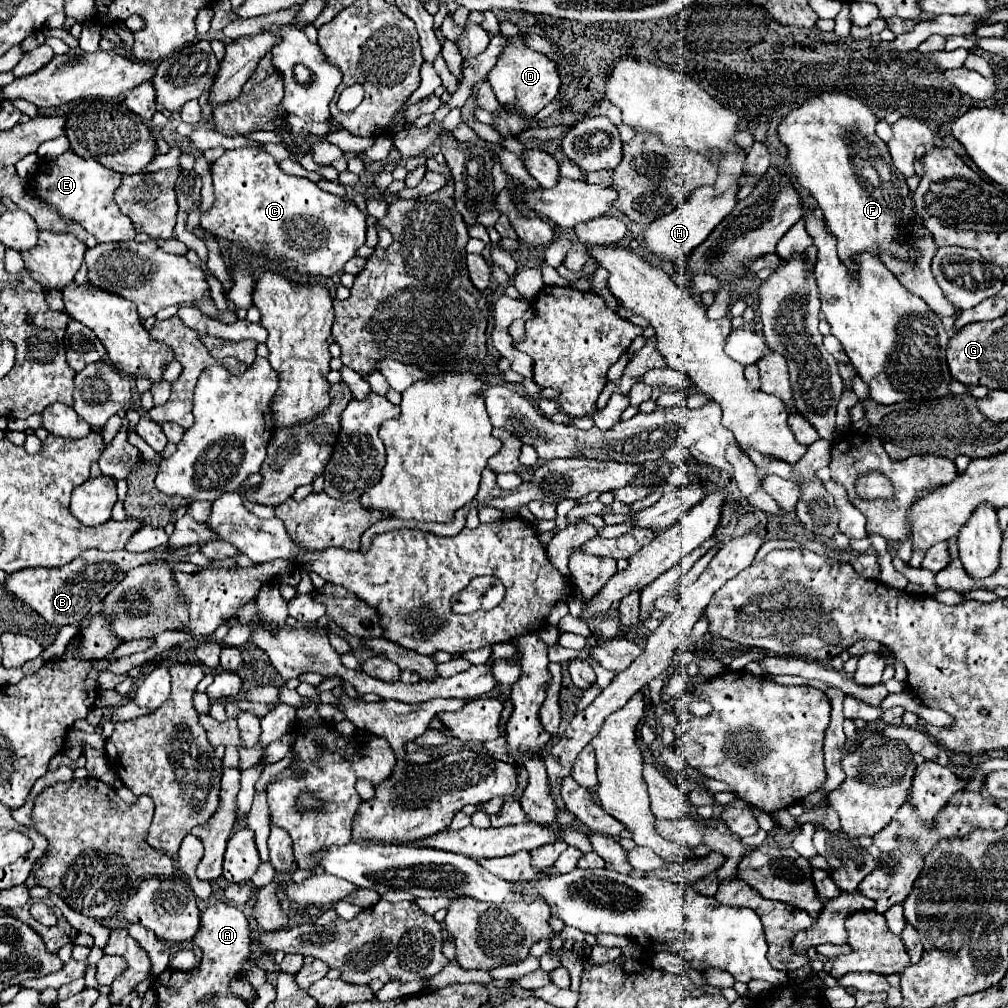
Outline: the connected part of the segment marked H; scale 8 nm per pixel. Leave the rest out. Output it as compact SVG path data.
M738 149L734 153L726 153L722 157L722 161L718 163L718 179L714 185L702 185L696 187L690 197L680 203L672 213L660 217L658 221L650 223L644 231L644 241L648 245L648 249L656 255L664 255L664 257L682 257L682 255L690 255L702 241L706 241L706 237L714 231L714 227L734 209L734 205L738 203L736 193L738 193L738 183L736 179L742 175L742 163L746 159L746 151Z

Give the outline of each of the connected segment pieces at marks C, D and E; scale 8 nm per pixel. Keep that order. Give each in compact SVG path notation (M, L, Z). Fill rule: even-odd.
M240 147L226 151L212 163L214 203L202 213L200 225L214 237L222 237L238 243L244 251L266 257L282 265L282 269L294 269L310 277L332 277L342 271L344 265L356 255L358 247L366 243L366 215L348 199L322 191L314 181L304 177L286 175L276 159L260 147Z
M520 35L508 39L506 47L502 49L502 55L498 57L496 65L488 73L488 81L492 85L492 91L496 93L496 99L502 105L516 105L530 117L534 117L544 105L548 105L560 89L556 63L550 61L546 55L536 53L534 49L526 47L524 37Z
M62 153L52 163L42 165L30 179L30 189L38 199L52 203L62 217L78 221L98 243L129 241L134 239L134 227L130 217L122 215L114 201L116 189L122 185L122 175L98 165L98 161L82 159L76 153Z

